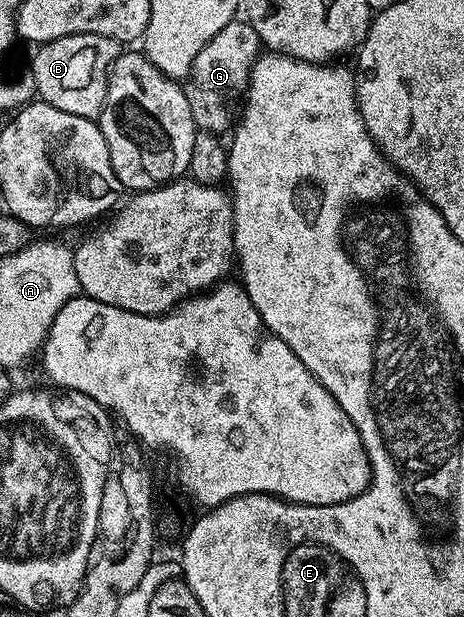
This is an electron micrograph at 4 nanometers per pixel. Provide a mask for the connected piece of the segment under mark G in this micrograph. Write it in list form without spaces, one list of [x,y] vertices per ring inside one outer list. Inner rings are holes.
[[[245,18],[231,20],[196,58],[190,75],[184,81],[188,106],[192,106],[195,129],[215,134],[229,133],[235,127],[246,90],[250,86],[250,72],[260,55],[260,41],[256,30]],[[259,48],[259,49],[258,49]]]

